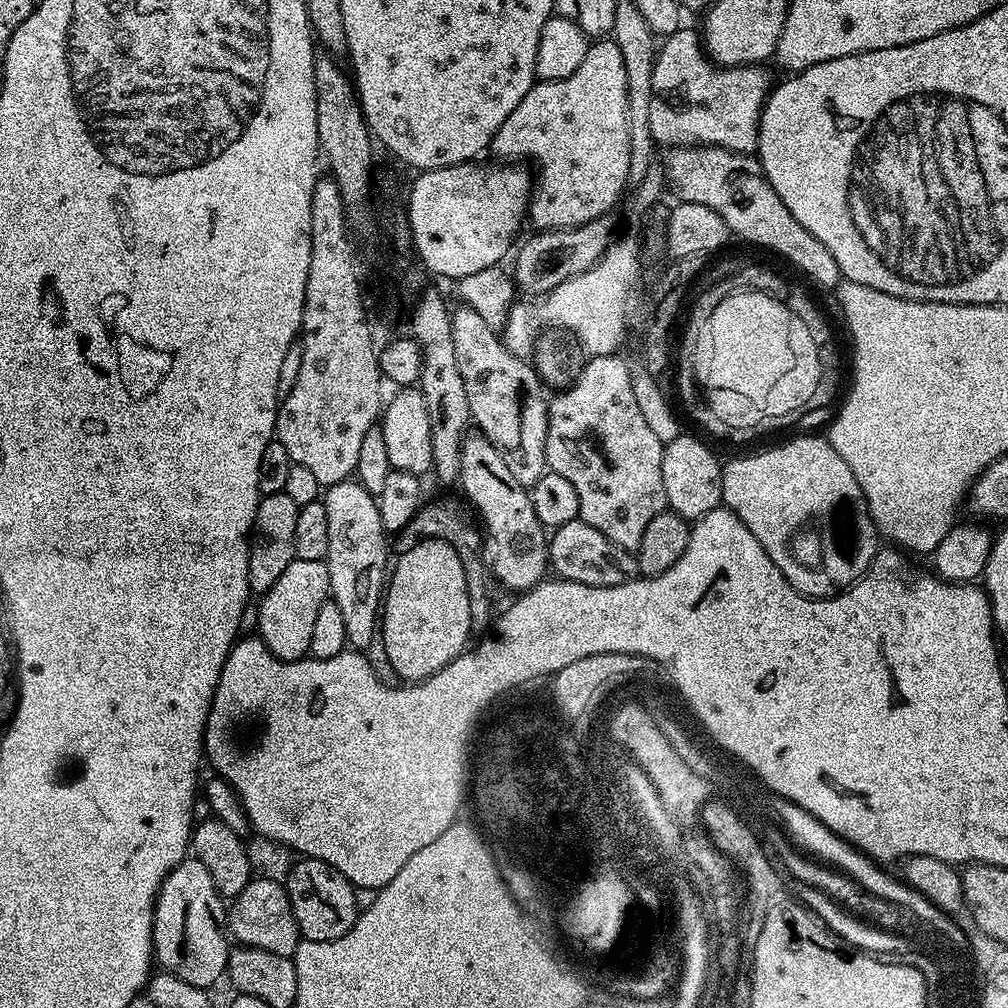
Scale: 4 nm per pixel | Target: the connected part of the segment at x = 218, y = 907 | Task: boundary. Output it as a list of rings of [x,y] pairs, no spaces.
[[[185,858],[176,865],[174,871],[162,882],[160,893],[156,896],[156,906],[153,908],[152,913],[154,914],[154,922],[152,923],[152,950],[155,963],[159,965],[163,971],[182,978],[182,982],[190,982],[190,986],[198,986],[205,990],[211,989],[211,984],[218,983],[220,976],[222,980],[222,977],[228,970],[228,953],[230,951],[230,936],[226,931],[226,904],[219,890],[214,886],[214,878],[210,878],[210,873],[206,870],[206,866],[202,866],[202,862],[198,862],[194,858]]]

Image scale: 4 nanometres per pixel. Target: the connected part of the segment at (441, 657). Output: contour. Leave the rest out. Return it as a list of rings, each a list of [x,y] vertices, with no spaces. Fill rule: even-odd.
[[[420,540],[418,546],[408,548],[405,552],[399,553],[395,557],[394,567],[390,572],[390,579],[386,584],[386,591],[382,601],[382,640],[384,636],[384,656],[388,659],[388,664],[401,676],[404,682],[419,682],[428,680],[435,672],[440,672],[447,666],[453,658],[460,655],[469,647],[470,639],[468,635],[473,635],[472,627],[472,607],[470,606],[470,598],[468,597],[468,575],[464,569],[462,558],[454,550],[454,546],[450,546],[444,540]]]

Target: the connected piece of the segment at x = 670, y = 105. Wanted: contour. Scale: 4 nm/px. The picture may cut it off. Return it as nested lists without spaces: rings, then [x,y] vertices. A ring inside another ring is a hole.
[[[688,26],[680,27],[674,34],[663,37],[656,53],[650,98],[650,134],[657,145],[664,147],[665,144],[668,150],[712,144],[731,152],[755,153],[760,142],[760,111],[770,91],[766,69],[755,64],[725,68],[710,59],[697,29],[695,32]]]

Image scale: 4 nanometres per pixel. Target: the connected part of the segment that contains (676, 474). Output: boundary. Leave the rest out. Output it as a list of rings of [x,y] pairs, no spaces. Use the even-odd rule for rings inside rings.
[[[681,434],[673,441],[665,443],[664,453],[662,454],[662,486],[666,486],[666,498],[668,499],[668,508],[677,512],[683,520],[695,522],[710,510],[721,507],[724,495],[722,494],[722,467],[721,457],[716,457],[702,441],[696,436],[687,436]]]

